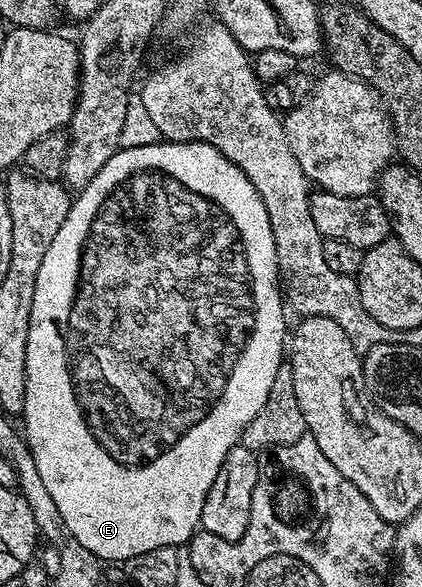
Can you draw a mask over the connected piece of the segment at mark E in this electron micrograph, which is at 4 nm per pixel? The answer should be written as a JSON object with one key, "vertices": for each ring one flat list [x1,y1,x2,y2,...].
{"vertices":[[160,140,156,144,148,144,140,148,119,148,96,172,96,176,77,191,71,201,70,210,66,213,64,224,60,224,60,232,56,232,56,240,48,244,48,252,44,252,44,264,40,264,40,272,36,272,36,296,32,296,32,316,28,328,28,352,26,353,26,391,24,392,24,408,20,415,21,425,24,427,26,445,30,447,30,457,36,460,36,468,40,468,40,476,44,479,44,488,56,500,56,508,60,508,60,516,68,528,68,532,81,546,88,548,88,552,95,558,106,562,124,564,132,556,141,554,151,555,156,548,165,546,181,547,189,543,199,529,204,500,208,496,208,488,212,488,212,480,216,480,216,472,220,472,220,464,224,464,224,456,233,446,242,441,244,428,252,424,252,416,264,408,268,400,268,392,276,380,279,370,284,366,284,347,288,342,288,326,286,330,286,314,282,311,284,305,284,290,280,285,276,242,273,240,272,226,269,224,268,212,264,208,264,200,256,192,252,180,236,168,212,144,207,142,167,142]]}

